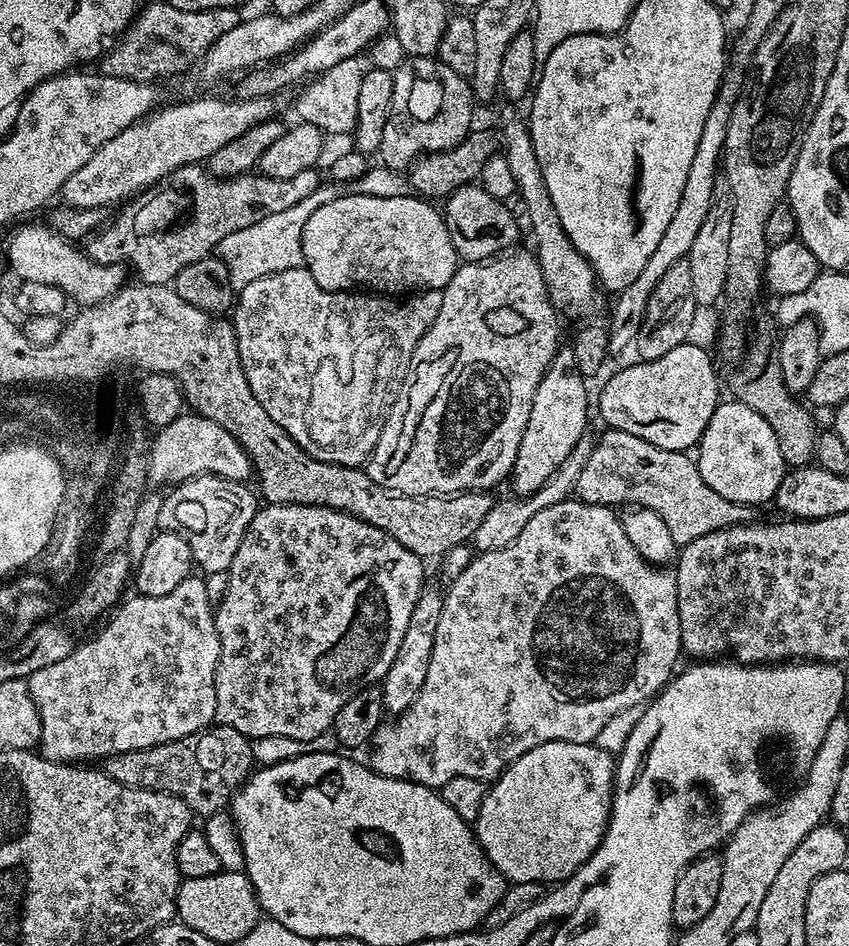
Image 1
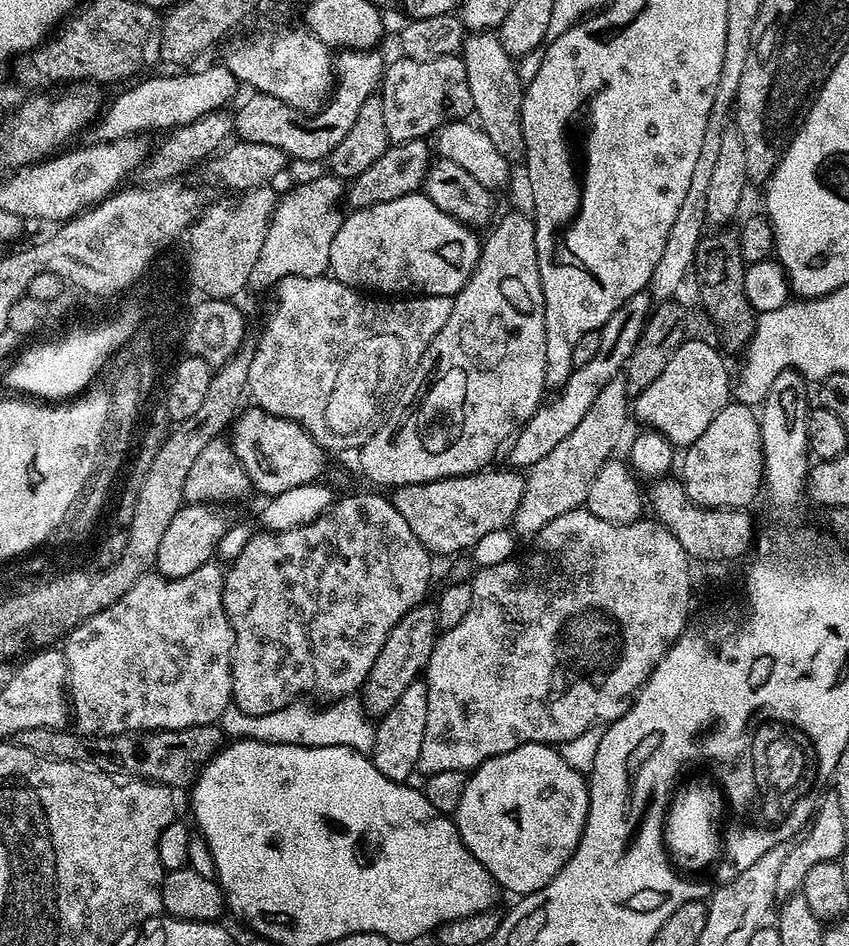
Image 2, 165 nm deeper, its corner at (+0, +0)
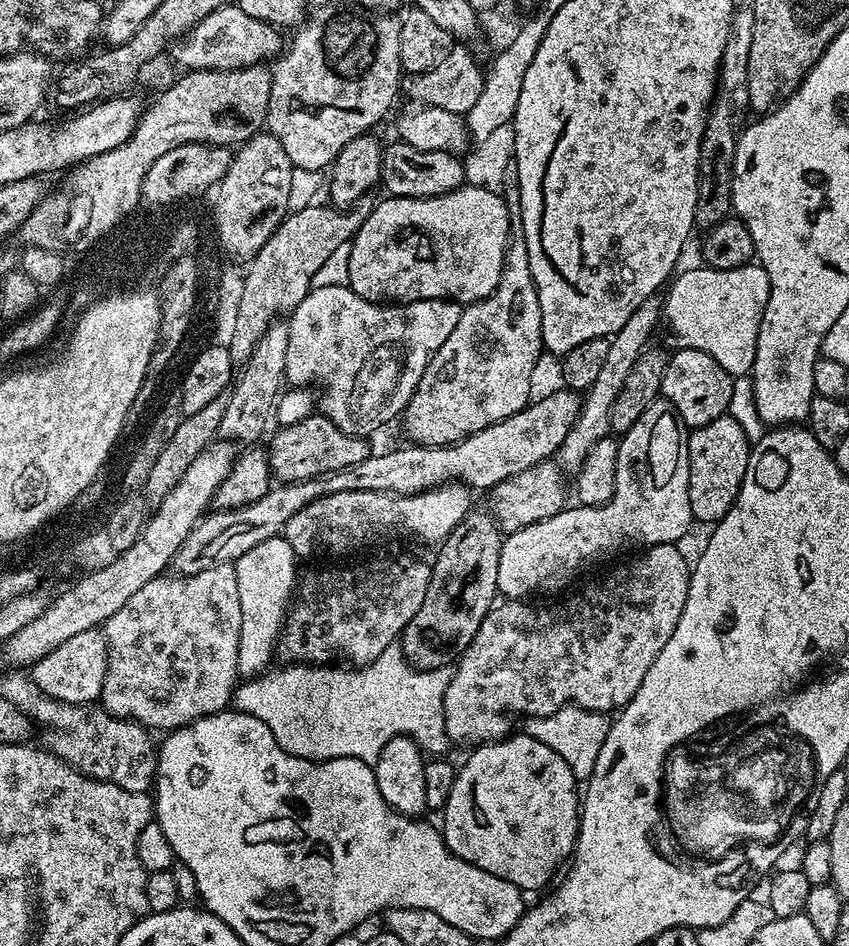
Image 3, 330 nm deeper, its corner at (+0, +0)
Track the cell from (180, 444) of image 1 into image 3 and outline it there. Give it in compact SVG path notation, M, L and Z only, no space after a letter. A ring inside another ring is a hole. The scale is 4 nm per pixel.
M313 414L302 418L302 422L285 424L275 430L276 433L271 433L272 441L271 436L267 441L266 451L273 477L282 484L302 482L327 472L342 470L346 466L354 466L354 462L362 462L362 458L370 455L367 439L348 436L323 414Z

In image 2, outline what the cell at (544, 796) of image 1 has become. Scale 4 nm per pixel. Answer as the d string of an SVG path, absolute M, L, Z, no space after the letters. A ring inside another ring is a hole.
M523 744L471 769L454 813L456 829L470 854L486 866L503 891L516 892L517 897L542 890L560 873L576 852L587 821L588 781L550 744Z

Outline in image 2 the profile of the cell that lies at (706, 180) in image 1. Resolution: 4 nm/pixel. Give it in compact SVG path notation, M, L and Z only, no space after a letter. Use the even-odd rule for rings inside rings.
M647 291L635 292L621 308L614 310L611 318L605 322L603 328L599 329L598 354L594 354L594 358L590 358L586 366L573 370L563 388L553 395L556 397L552 401L549 399L541 403L535 414L516 433L507 449L508 460L512 463L509 465L513 469L527 470L542 458L546 458L550 450L554 450L554 446L558 446L558 442L562 442L562 438L566 438L566 434L570 434L570 430L574 430L574 426L578 426L578 422L586 418L586 410L594 406L594 398L602 394L602 386L606 386L606 382L617 379L623 373L624 364L630 358L648 322L653 304L654 301Z

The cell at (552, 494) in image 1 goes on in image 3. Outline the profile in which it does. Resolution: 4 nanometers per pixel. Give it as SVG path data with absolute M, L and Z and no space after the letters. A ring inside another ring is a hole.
M659 295L651 296L649 300L642 302L642 306L638 306L638 310L634 310L634 314L630 314L630 318L622 321L620 329L608 340L610 350L602 362L602 370L598 373L598 378L594 378L592 385L586 389L578 418L574 422L570 434L566 434L566 442L562 442L558 453L558 463L565 473L576 474L579 472L594 444L599 439L609 435L611 429L610 414L614 400L618 398L618 390L624 388L626 377L629 376L634 362L638 362L638 358L644 353L645 348L649 347L651 340L648 339L651 338L656 324L658 328L661 320L661 297Z

